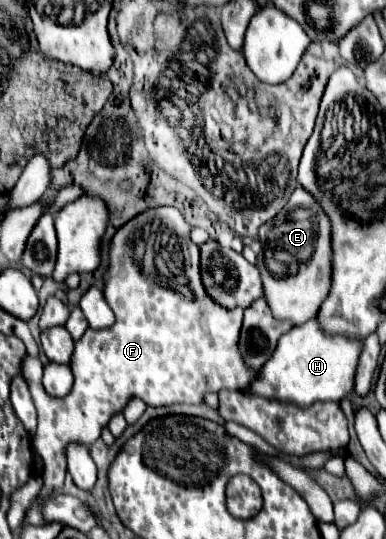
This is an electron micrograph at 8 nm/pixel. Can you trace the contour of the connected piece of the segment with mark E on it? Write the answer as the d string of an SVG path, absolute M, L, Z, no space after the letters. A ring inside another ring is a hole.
M298 186L286 204L286 208L268 224L260 228L260 244L262 244L262 262L260 274L264 280L264 296L272 314L278 320L290 320L296 326L314 318L330 292L330 220L322 206L314 200L310 192Z

